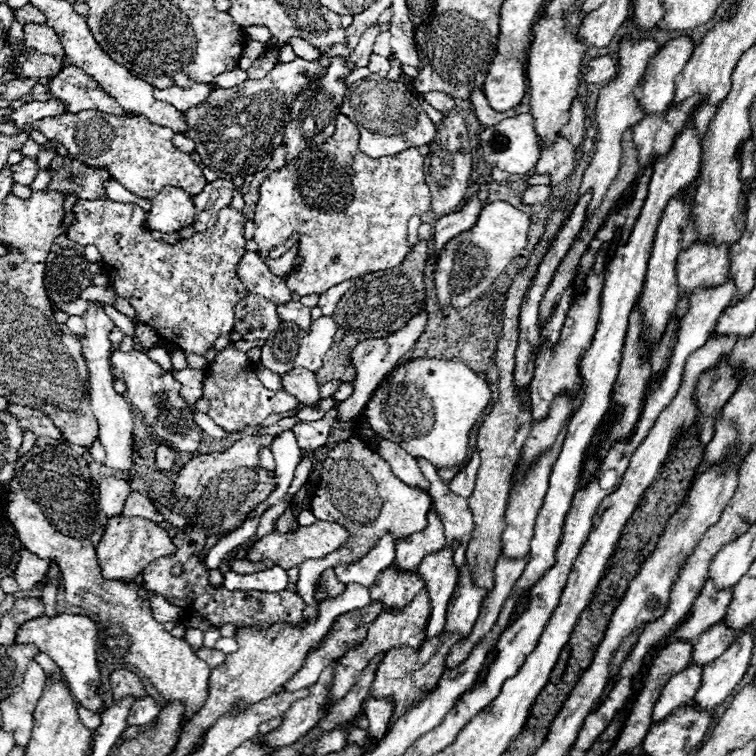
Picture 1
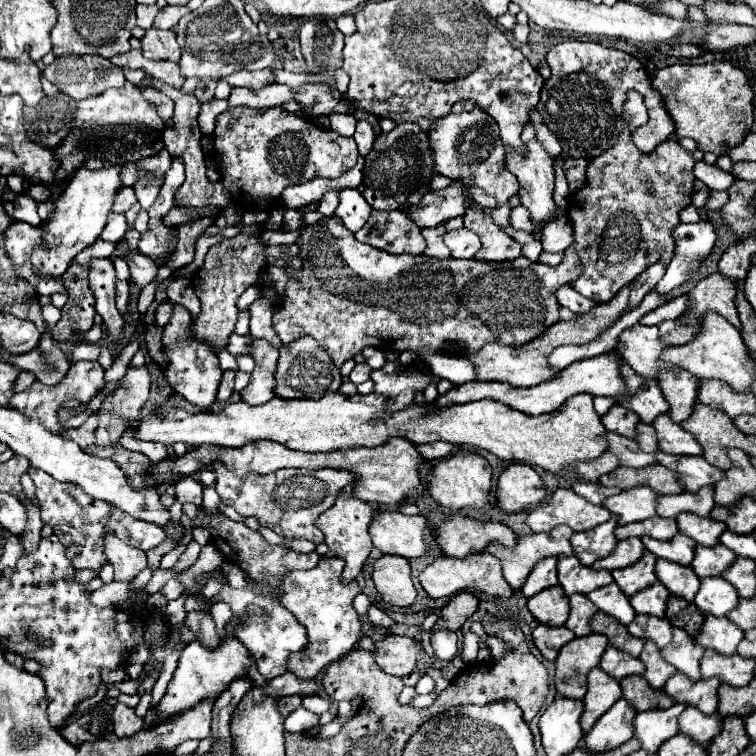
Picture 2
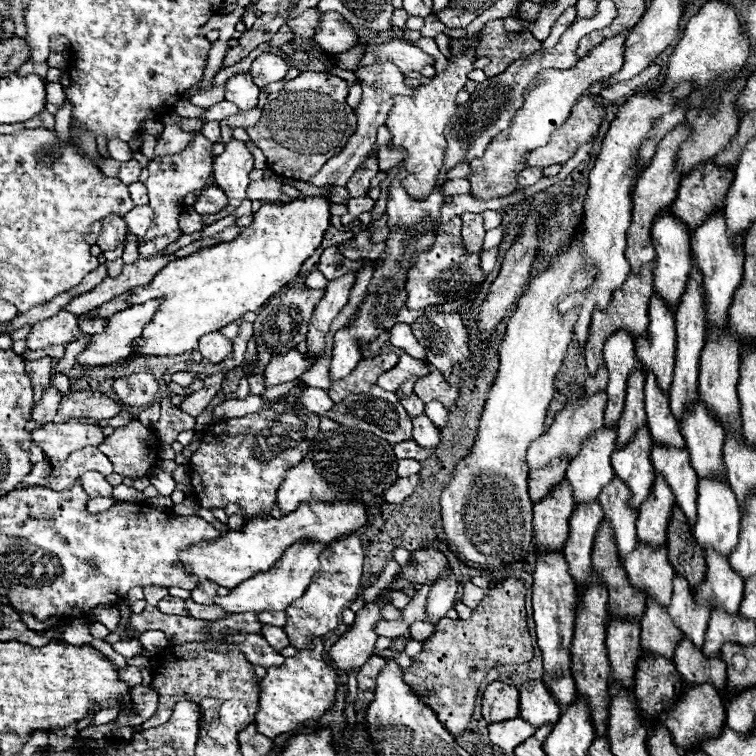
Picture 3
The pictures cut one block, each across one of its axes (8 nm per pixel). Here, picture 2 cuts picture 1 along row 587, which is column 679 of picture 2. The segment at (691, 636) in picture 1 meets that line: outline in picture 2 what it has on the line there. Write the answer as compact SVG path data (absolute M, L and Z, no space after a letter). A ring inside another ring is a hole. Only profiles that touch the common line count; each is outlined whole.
M674 704L668 710L646 710L634 718L634 738L648 754L656 754L660 744L678 734L678 716L686 706Z

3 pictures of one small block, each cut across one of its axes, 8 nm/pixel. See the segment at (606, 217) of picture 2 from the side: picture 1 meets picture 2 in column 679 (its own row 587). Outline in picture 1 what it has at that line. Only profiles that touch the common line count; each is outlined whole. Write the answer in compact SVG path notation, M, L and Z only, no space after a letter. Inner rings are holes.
M252 436L236 440L230 448L218 454L198 454L192 458L174 480L174 498L180 508L180 514L186 518L186 526L174 536L176 554L168 558L158 558L144 570L144 588L156 596L166 598L170 604L182 608L186 614L200 614L212 626L220 628L222 624L250 626L250 628L268 628L276 622L286 622L292 626L302 626L304 622L304 602L296 592L284 590L284 594L260 594L256 590L226 590L224 586L212 588L208 582L208 568L204 566L202 552L208 536L218 536L222 532L230 534L240 528L246 516L274 490L274 474L258 466L258 448L270 446L274 436ZM174 564L182 566L182 574L174 576L170 570Z

